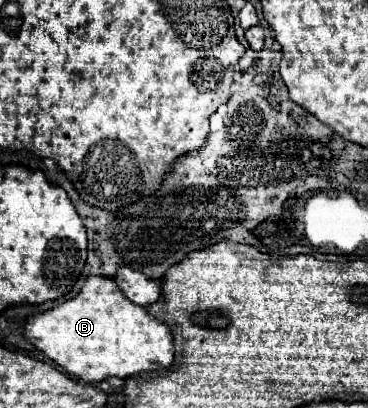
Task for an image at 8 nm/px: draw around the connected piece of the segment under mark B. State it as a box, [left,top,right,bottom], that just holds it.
[23,275,173,383]

